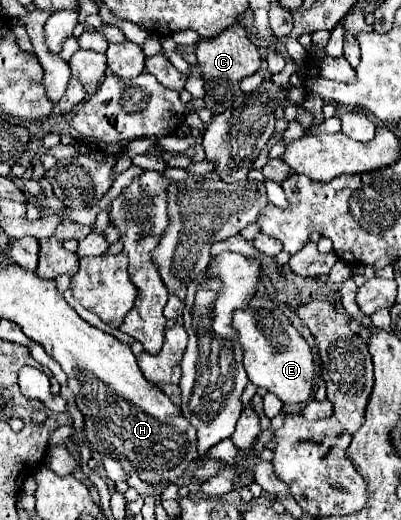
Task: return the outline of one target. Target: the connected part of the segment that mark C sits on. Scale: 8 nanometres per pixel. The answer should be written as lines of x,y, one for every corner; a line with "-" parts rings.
235,24
231,28
227,28
225,32
221,32
217,38
211,38
211,40
201,40
195,48
195,54
197,54
197,68
203,76
203,80
207,82
205,84
205,104
207,108
211,108
213,114
221,114
225,112
227,108
231,108
233,100
241,94
239,92
239,82
245,78
245,76
251,76
259,70
261,66
261,56
259,56
259,48
245,36
245,30
243,26

